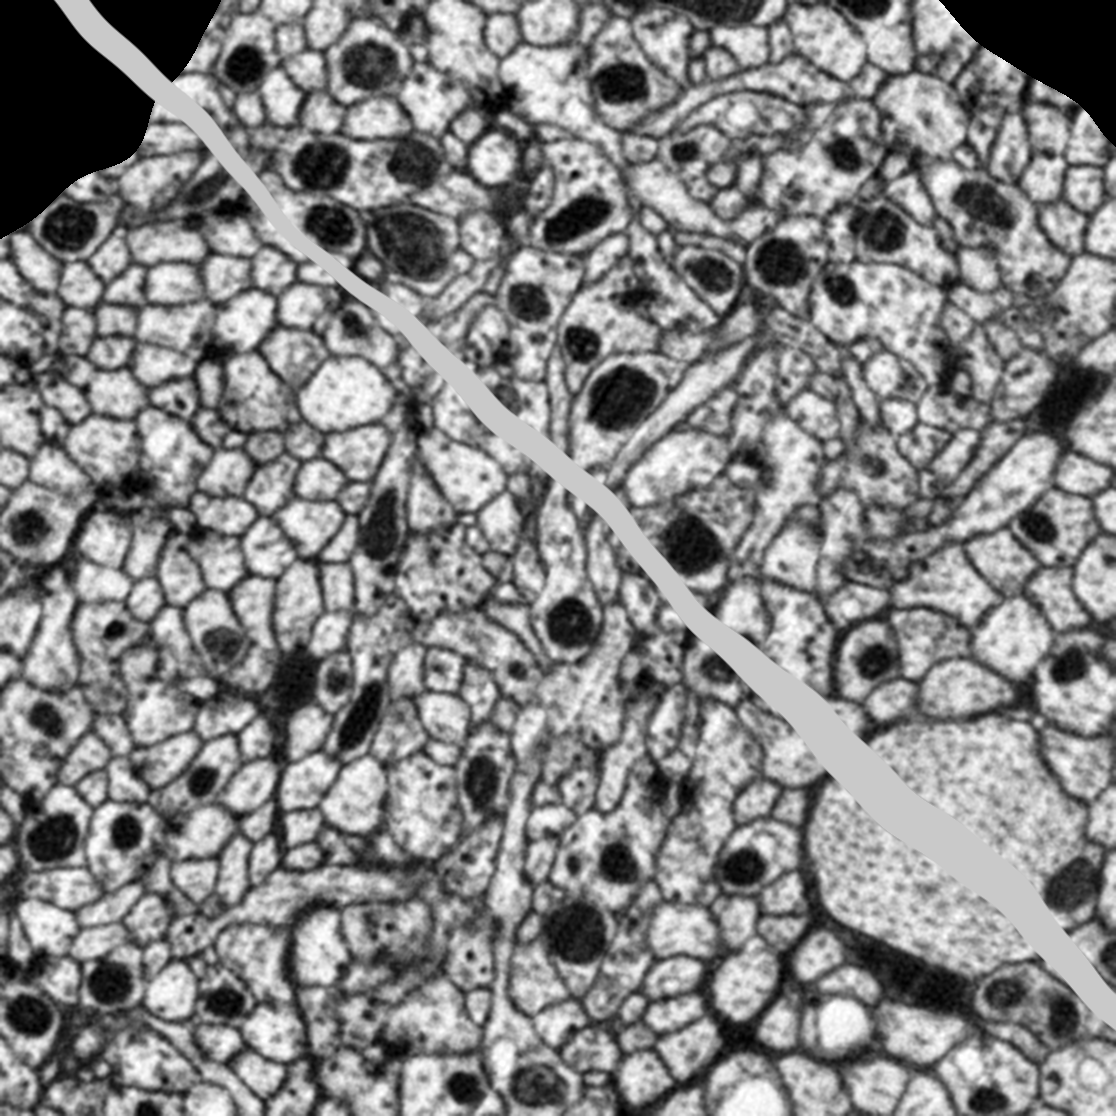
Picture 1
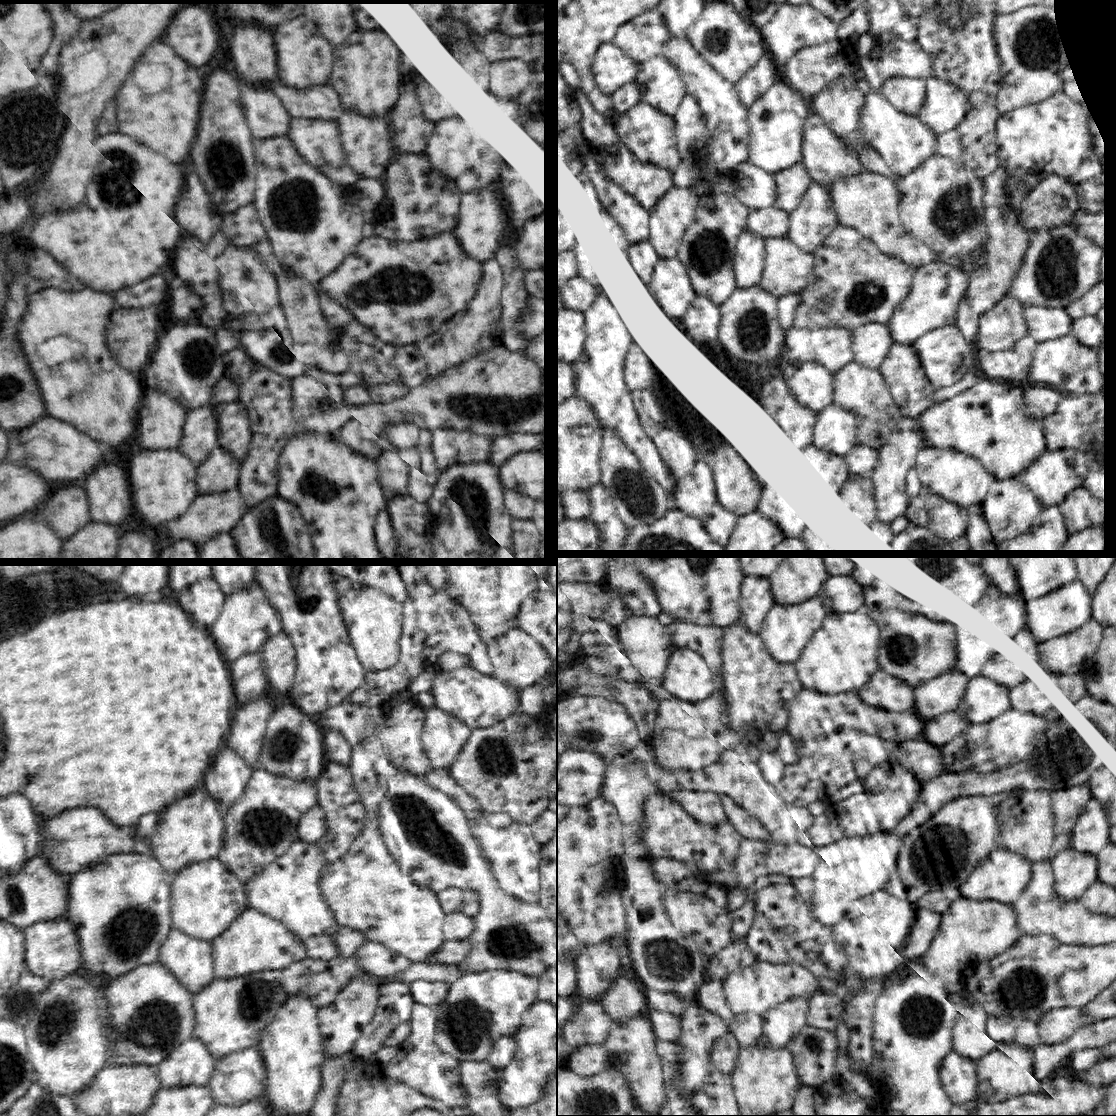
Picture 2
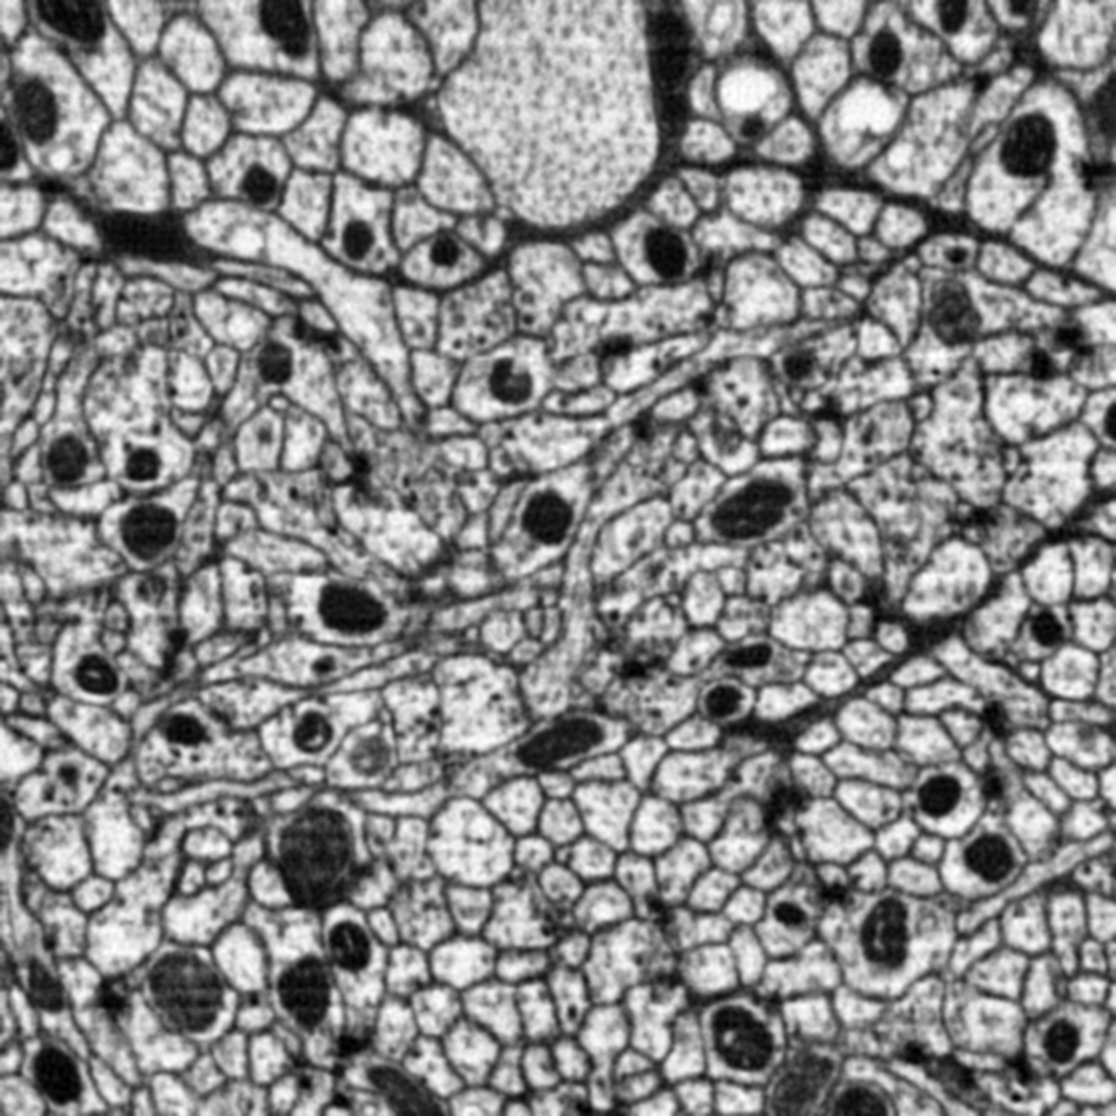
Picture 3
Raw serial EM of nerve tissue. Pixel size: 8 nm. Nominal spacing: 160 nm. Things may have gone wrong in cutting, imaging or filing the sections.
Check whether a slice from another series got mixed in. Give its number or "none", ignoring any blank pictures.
none

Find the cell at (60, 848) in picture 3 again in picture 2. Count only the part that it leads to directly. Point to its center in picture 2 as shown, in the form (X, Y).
(959, 1075)

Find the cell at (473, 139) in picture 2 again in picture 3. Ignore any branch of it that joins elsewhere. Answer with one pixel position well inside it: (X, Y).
(1048, 574)

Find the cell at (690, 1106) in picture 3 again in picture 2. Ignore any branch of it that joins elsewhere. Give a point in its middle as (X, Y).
(1043, 323)

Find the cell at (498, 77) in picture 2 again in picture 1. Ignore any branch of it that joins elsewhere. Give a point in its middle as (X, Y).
(219, 1044)

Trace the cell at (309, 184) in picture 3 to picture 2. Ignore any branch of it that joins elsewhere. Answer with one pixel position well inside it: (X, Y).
(253, 941)

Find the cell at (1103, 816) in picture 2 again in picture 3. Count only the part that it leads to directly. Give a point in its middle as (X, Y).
(277, 1052)

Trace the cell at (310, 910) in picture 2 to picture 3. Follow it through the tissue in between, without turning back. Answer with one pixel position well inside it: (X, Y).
(359, 235)

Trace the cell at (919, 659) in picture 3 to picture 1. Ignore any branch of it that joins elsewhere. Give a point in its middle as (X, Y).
(264, 858)

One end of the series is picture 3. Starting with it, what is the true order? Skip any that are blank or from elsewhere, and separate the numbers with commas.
3, 1, 2

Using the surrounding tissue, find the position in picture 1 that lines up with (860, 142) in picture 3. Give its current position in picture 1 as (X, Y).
(735, 1102)

